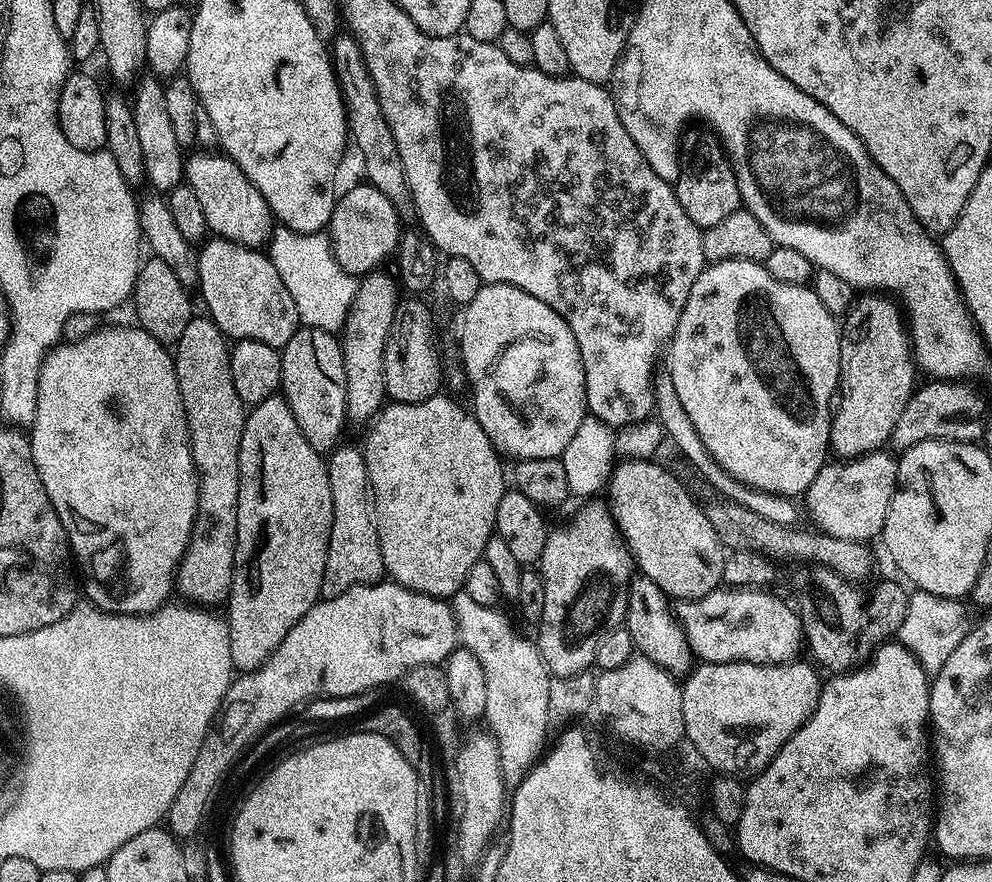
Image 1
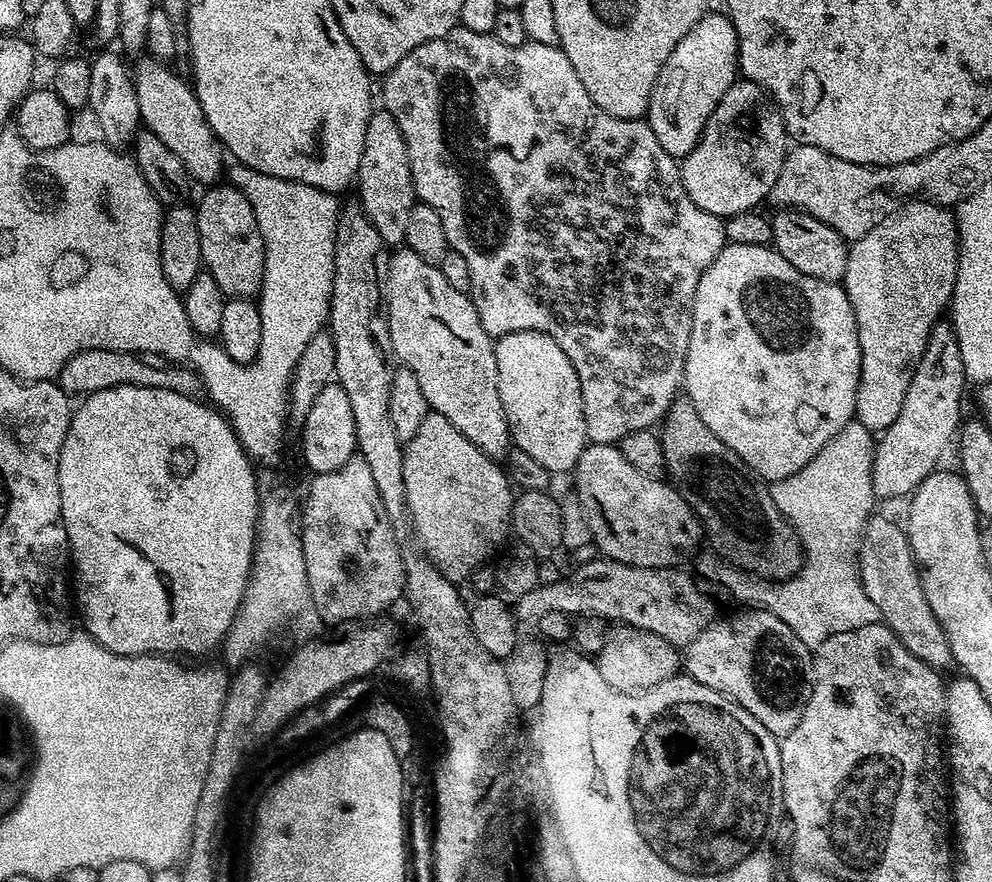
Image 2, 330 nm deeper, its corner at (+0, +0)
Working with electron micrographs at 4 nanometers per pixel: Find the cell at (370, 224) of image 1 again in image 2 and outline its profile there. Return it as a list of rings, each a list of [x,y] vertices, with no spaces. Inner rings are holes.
[[[373,111],[372,117],[368,120],[364,145],[361,148],[359,184],[358,203],[370,218],[374,230],[378,230],[385,245],[403,245],[406,234],[406,214],[410,214],[410,206],[414,202],[414,189],[408,147],[402,138],[402,130],[398,122],[394,122],[389,112]]]

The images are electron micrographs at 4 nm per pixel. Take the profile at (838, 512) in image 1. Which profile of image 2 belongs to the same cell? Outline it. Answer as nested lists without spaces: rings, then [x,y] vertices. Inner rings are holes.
[[[937,322],[932,327],[926,350],[914,366],[912,381],[906,390],[906,398],[898,418],[885,432],[879,433],[874,447],[872,489],[881,501],[895,496],[911,497],[917,486],[937,471],[944,451],[951,446],[960,423],[960,399],[964,396],[964,363],[962,350],[951,323]]]

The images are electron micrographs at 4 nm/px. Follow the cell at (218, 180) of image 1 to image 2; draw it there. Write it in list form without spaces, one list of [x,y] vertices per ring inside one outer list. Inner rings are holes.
[[[155,58],[147,59],[134,68],[138,110],[143,127],[162,138],[162,142],[166,142],[166,146],[170,146],[170,150],[178,154],[193,181],[200,183],[201,180],[204,186],[215,185],[221,179],[220,171],[224,168],[226,152],[220,139],[206,122],[193,85],[187,79],[184,81],[182,77],[175,76],[168,66],[162,66],[161,61]]]

